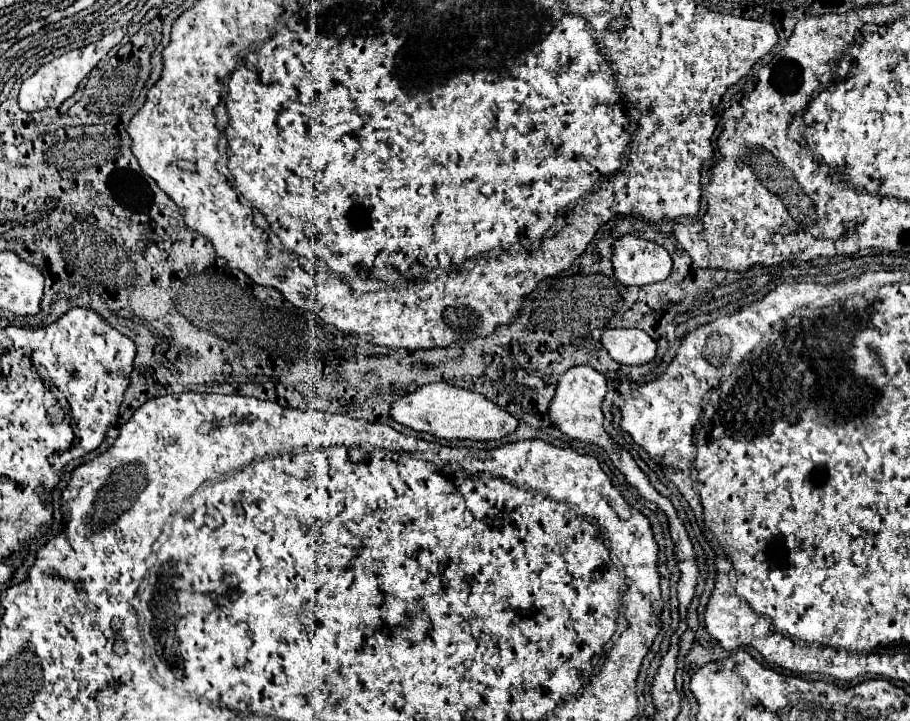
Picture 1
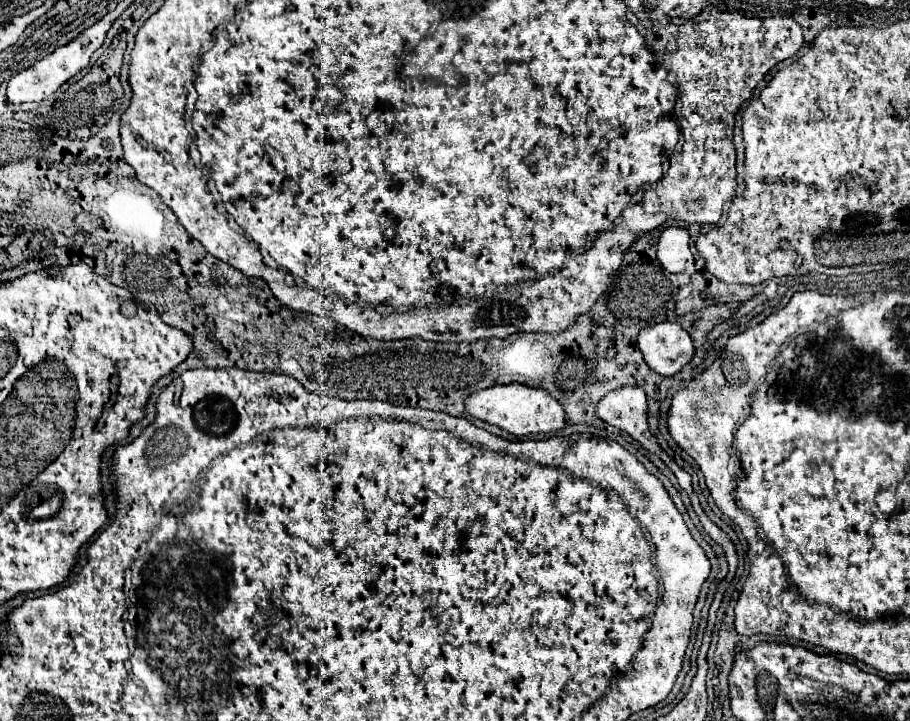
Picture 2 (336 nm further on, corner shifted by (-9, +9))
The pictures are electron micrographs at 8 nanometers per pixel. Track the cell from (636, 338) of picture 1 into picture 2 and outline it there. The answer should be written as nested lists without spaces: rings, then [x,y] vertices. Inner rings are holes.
[[[673,322],[647,326],[637,340],[647,366],[661,376],[677,374],[695,354],[691,336]]]

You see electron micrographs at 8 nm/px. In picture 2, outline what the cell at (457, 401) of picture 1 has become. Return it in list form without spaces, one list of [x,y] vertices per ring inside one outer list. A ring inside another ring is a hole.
[[[505,384],[505,386],[491,386],[487,390],[475,392],[465,400],[465,410],[487,424],[493,424],[509,434],[515,436],[529,436],[539,432],[555,432],[565,426],[565,412],[563,406],[551,398],[545,390],[529,388],[523,384]]]

